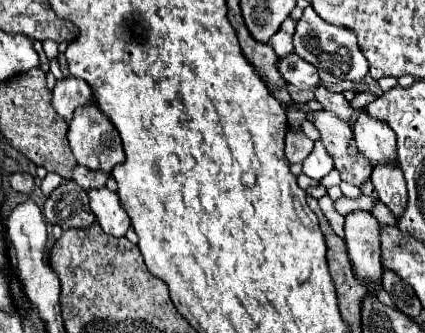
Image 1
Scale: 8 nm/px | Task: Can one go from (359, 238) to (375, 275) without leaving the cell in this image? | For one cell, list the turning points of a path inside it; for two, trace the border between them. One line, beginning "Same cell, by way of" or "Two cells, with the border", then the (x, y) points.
Same cell, by way of (359, 257)

